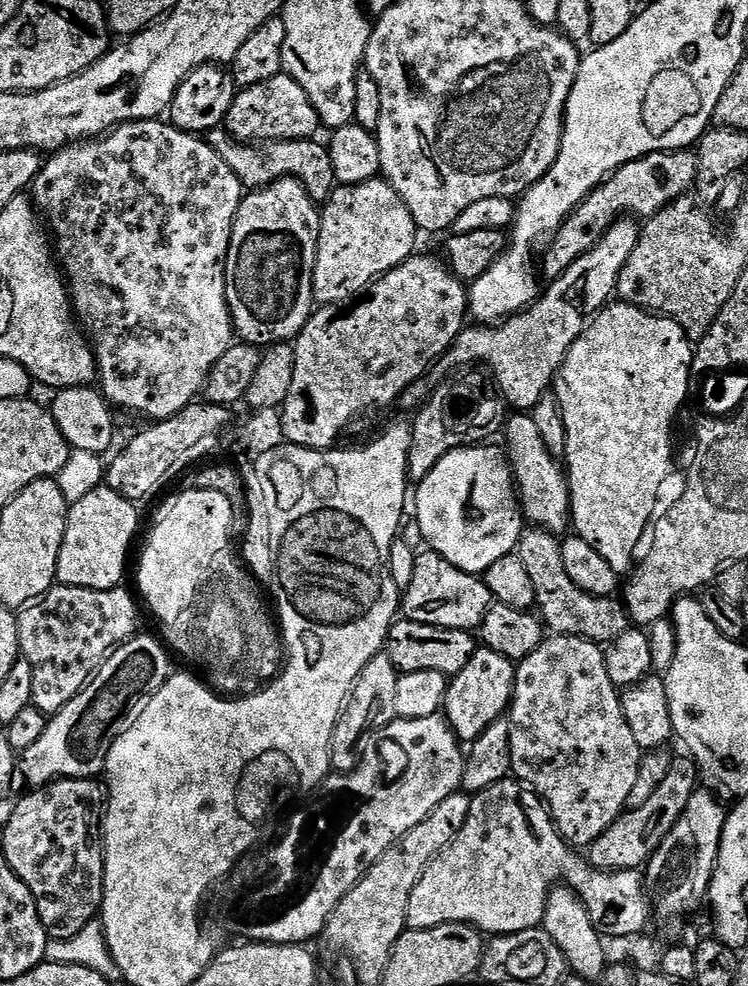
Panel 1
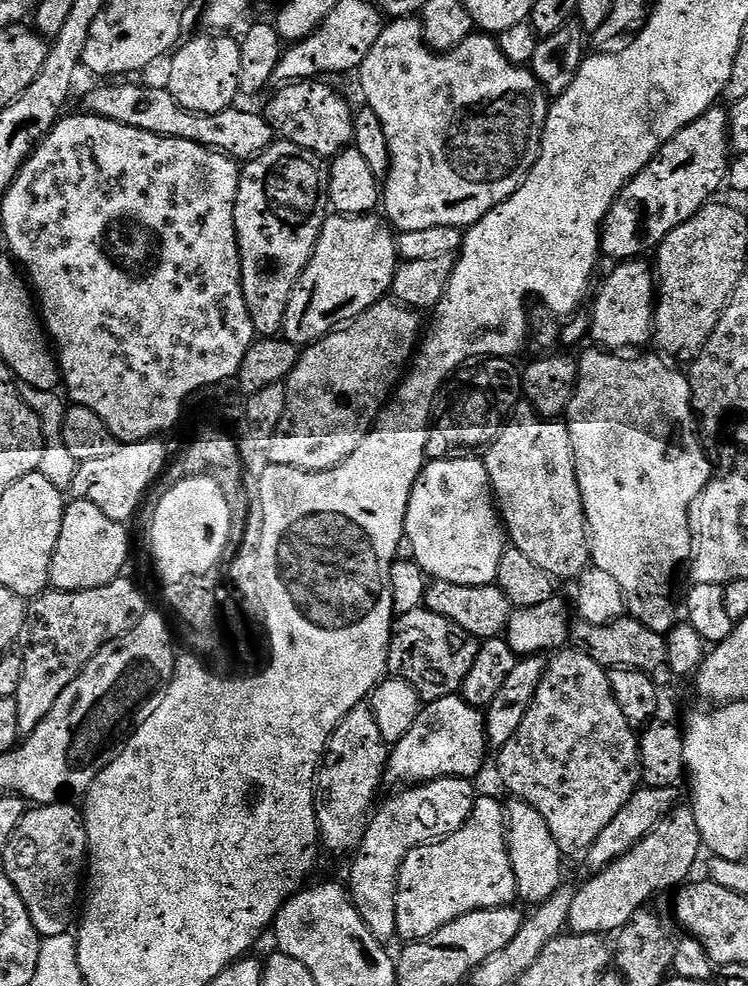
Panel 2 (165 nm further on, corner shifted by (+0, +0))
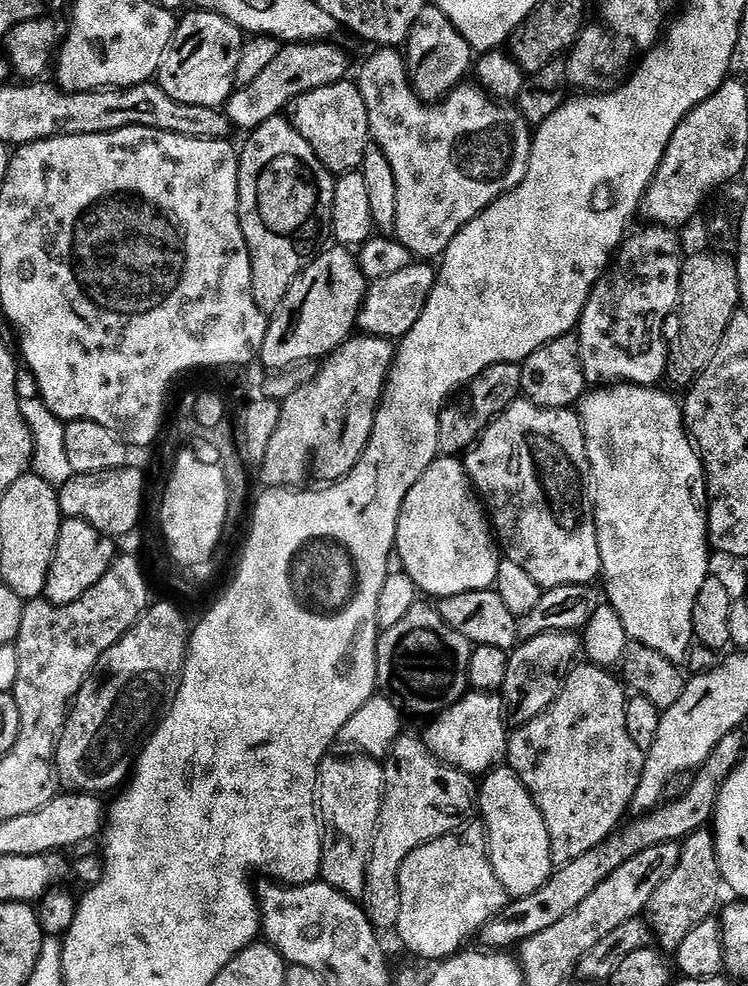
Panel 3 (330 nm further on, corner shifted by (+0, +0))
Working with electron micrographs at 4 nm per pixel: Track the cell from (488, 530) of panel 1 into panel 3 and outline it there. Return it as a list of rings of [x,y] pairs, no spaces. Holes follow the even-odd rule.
[[[441,455],[426,470],[426,474],[414,482],[410,494],[406,494],[396,520],[395,550],[402,556],[404,573],[415,582],[417,589],[421,593],[429,592],[435,598],[487,592],[495,585],[502,553],[494,539],[488,513],[472,487],[467,470],[457,457]]]

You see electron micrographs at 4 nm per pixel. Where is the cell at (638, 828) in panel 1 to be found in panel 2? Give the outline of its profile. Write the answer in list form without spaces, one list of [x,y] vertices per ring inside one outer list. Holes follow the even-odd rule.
[[[691,807],[673,808],[653,832],[642,838],[642,842],[638,842],[627,854],[601,872],[589,875],[589,880],[579,885],[568,915],[568,925],[576,924],[572,932],[578,928],[580,933],[603,936],[609,935],[608,932],[618,932],[630,918],[634,918],[636,912],[647,905],[644,903],[651,896],[656,896],[667,888],[679,889],[691,877],[688,875],[703,848],[701,831],[698,830],[698,822],[694,822]]]

